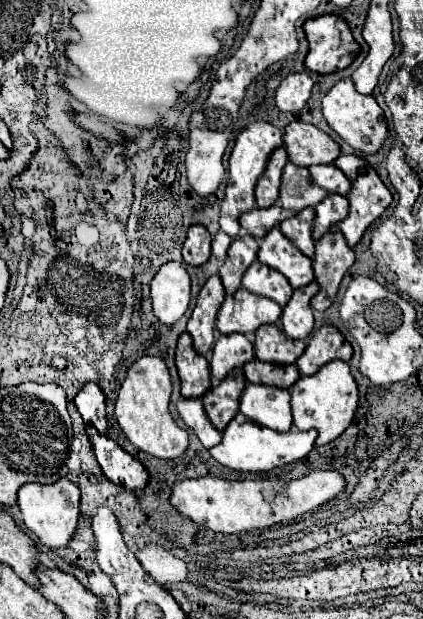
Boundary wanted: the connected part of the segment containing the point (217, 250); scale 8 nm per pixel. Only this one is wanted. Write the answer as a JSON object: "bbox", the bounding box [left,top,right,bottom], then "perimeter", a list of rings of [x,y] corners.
{"bbox":[212,231,230,259],"perimeter":[[[218,231],[214,235],[214,241],[212,241],[212,255],[218,257],[218,259],[224,259],[226,257],[226,251],[230,247],[230,237],[224,233],[224,231]]]}

